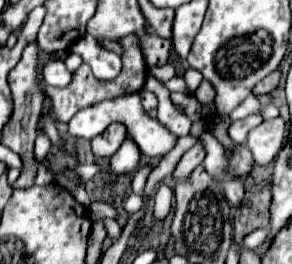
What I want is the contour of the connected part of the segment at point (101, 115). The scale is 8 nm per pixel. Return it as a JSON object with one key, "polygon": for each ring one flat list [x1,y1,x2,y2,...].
{"polygon":[[138,92,124,94,124,96,118,96,114,100,104,100,104,102,98,102,94,106,88,106,86,110,80,110,72,118,72,122,68,122,68,132,72,136,76,136,76,138,88,138,88,140,92,140,94,136,102,134,112,122,124,122,126,128,128,128,128,134,138,142,140,150,148,158,162,158,174,146,174,142,176,142,176,136,172,136,166,128,162,128,162,124,158,120,150,118,148,114,144,114]]}

